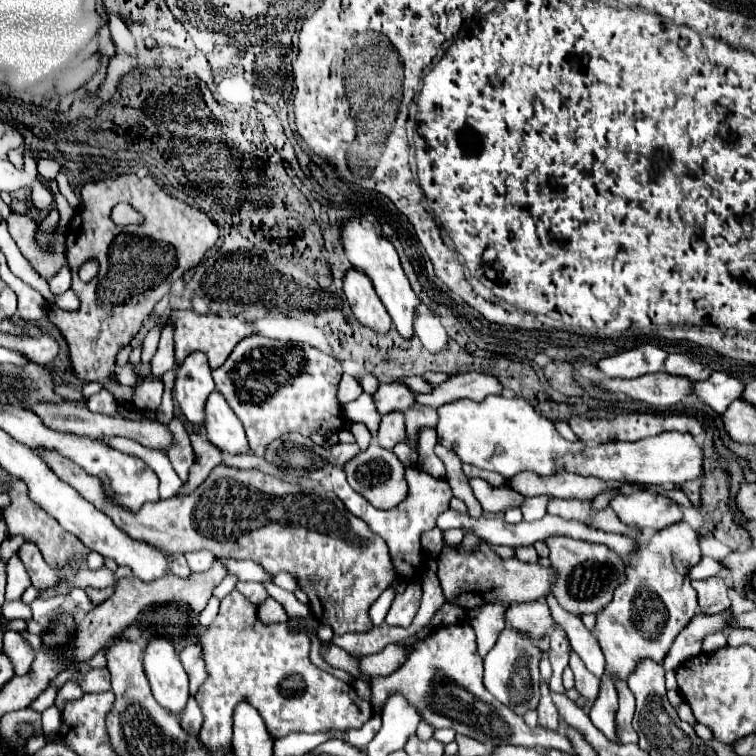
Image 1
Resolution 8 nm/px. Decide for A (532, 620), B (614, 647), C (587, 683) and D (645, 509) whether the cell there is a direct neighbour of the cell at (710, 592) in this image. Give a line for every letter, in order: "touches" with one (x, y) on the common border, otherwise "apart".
A: apart
B: touches (697, 595)
C: apart
D: apart

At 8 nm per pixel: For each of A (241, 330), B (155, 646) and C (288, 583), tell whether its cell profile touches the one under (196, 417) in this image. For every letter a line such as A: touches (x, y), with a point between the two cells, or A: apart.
A: touches (195, 352)
B: apart
C: apart

